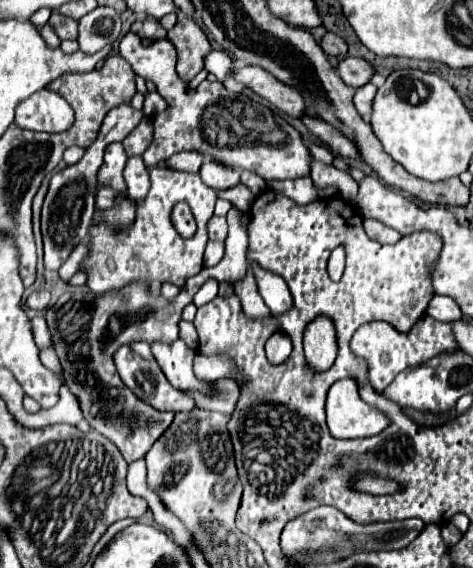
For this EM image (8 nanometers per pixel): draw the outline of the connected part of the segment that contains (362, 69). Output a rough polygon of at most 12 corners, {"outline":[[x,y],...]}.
{"outline":[[346,57],[338,73],[350,87],[366,85],[376,73],[372,63]]}

